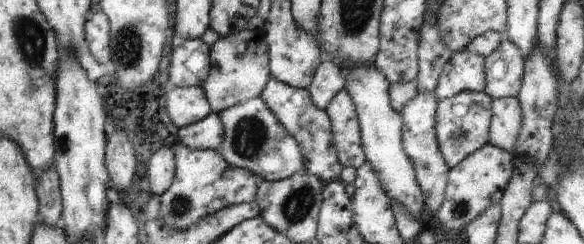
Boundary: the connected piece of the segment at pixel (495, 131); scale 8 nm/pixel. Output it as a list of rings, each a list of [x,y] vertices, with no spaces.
[[[514,97],[492,100],[491,111],[489,143],[512,155],[522,128],[520,102]]]

